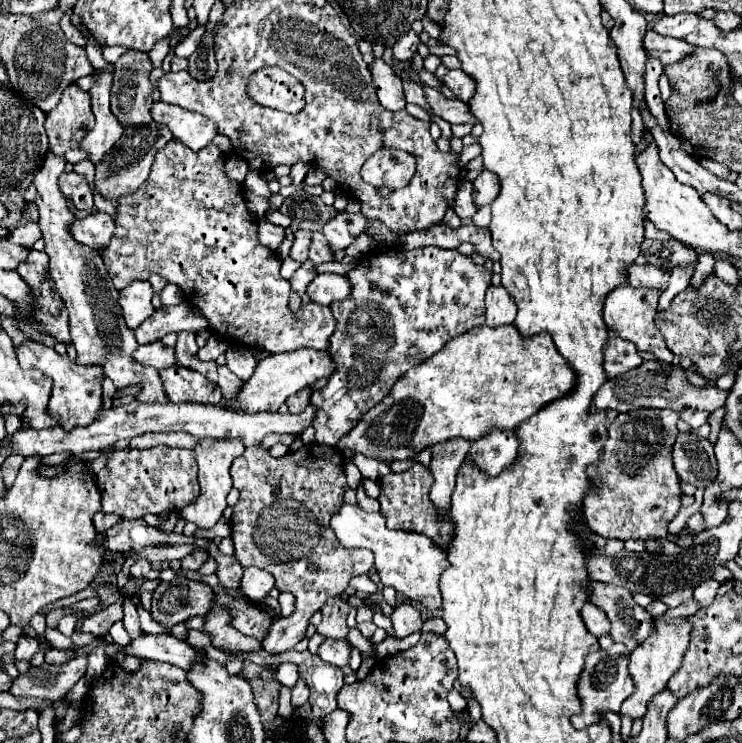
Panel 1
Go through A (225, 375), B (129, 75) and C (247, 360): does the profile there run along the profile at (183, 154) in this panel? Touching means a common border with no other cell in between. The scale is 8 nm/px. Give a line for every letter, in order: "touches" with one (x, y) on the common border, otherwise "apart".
A: apart
B: apart
C: touches (242, 347)

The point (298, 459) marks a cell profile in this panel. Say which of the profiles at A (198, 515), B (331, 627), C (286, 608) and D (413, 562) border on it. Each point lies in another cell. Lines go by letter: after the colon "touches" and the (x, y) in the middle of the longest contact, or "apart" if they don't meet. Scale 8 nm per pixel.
A: touches (230, 467)
B: touches (328, 599)
C: touches (293, 603)
D: touches (347, 546)

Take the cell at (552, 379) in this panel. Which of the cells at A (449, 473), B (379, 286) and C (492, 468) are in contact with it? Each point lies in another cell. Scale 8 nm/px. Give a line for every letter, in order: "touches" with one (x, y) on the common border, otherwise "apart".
A: touches (451, 438)
B: touches (402, 375)
C: touches (490, 429)

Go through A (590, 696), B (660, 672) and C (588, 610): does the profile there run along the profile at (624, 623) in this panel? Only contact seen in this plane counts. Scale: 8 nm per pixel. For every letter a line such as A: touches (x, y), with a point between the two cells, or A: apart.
A: touches (622, 644)
B: touches (647, 636)
C: touches (601, 611)

